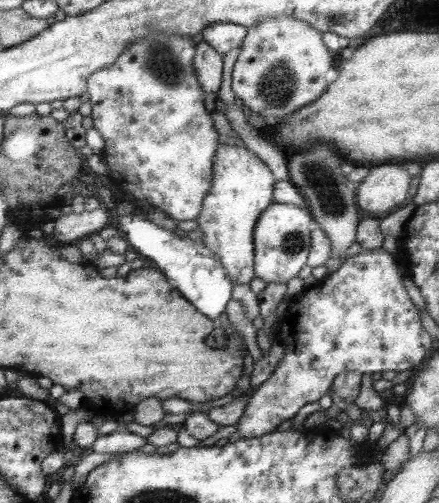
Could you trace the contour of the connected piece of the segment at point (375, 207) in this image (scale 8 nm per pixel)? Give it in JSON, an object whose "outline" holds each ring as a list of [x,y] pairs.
{"outline":[[[401,165],[371,167],[356,188],[356,206],[364,213],[383,213],[399,205],[409,191],[411,177]]]}

